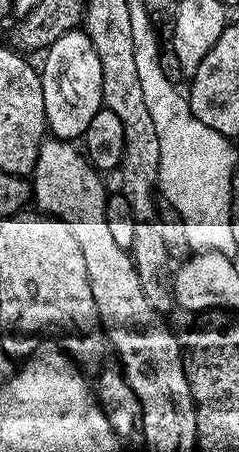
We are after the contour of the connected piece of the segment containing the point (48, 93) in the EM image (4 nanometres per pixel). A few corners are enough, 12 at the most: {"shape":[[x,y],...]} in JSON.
{"shape":[[84,30],[43,56],[57,140],[79,141],[103,105],[102,63]]}

